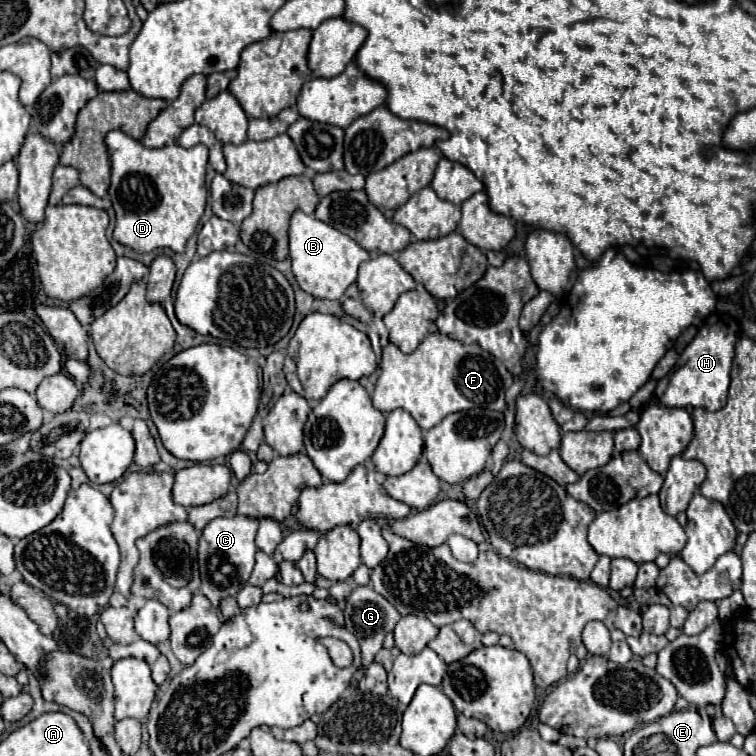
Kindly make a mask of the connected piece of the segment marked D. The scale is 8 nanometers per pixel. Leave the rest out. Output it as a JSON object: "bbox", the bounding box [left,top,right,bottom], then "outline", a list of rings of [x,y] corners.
{"bbox":[107,130,207,252],"outline":[[[121,130],[107,134],[111,156],[109,198],[115,210],[113,238],[135,252],[169,248],[183,252],[207,204],[207,146],[181,148],[177,144],[147,148]]]}

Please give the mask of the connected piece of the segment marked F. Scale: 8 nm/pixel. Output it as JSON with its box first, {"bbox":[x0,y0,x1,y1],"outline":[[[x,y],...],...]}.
{"bbox":[371,332,513,430],"outline":[[[439,332],[429,334],[413,354],[403,354],[397,346],[383,348],[381,374],[371,396],[373,406],[385,414],[395,408],[407,410],[415,422],[429,430],[447,414],[485,406],[489,410],[505,408],[505,390],[513,384],[513,376],[501,360],[485,352],[479,344],[463,344]]]}

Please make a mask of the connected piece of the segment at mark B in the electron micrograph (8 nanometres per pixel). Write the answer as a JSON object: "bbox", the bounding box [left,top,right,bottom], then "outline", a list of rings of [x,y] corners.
{"bbox":[289,210,369,300],"outline":[[[297,210],[291,216],[289,228],[289,258],[293,260],[293,274],[299,286],[315,296],[327,300],[339,300],[345,288],[357,280],[357,268],[361,262],[369,260],[369,252],[361,248],[353,238],[335,230],[333,226]]]}

